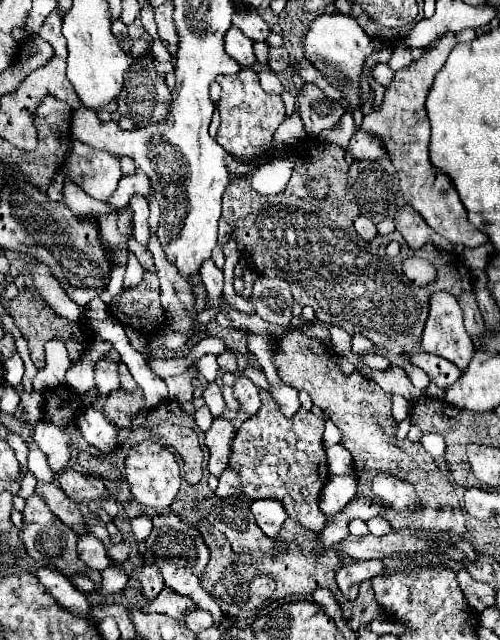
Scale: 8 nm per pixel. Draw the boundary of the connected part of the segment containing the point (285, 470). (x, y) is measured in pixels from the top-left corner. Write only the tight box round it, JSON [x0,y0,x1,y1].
[228,387,328,533]

